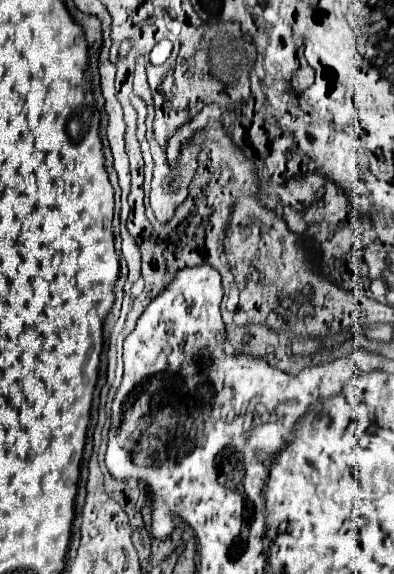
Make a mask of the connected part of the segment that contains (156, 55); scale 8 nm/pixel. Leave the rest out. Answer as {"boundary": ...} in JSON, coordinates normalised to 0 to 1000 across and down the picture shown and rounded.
{"boundary":[[[426,70],[401,73],[401,77],[386,84],[386,91],[381,91],[381,105],[386,105],[386,111],[406,111],[406,108],[416,108],[416,105],[421,105],[421,87],[437,87],[437,73],[426,73]]]}

